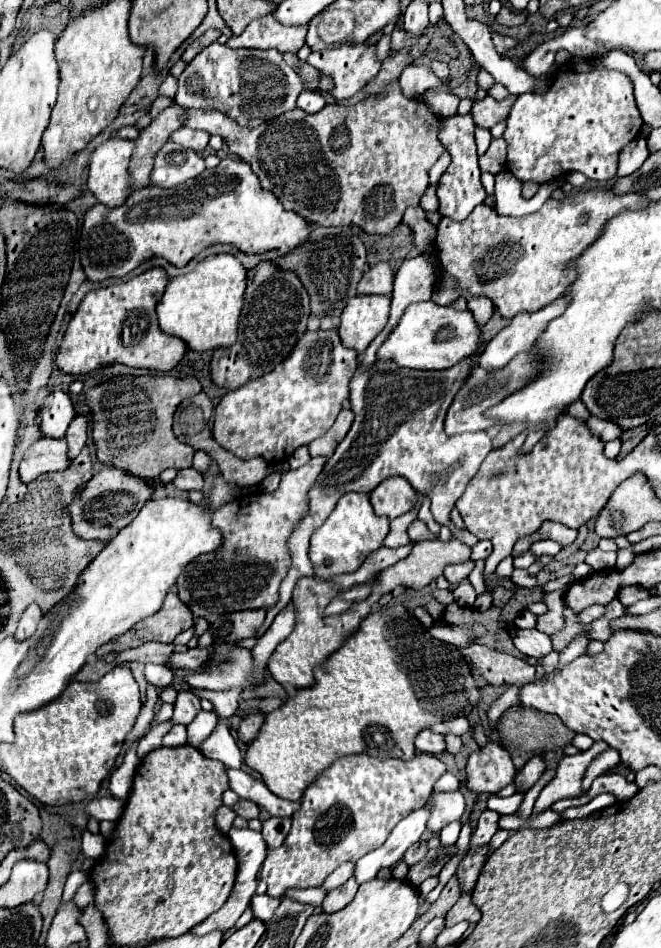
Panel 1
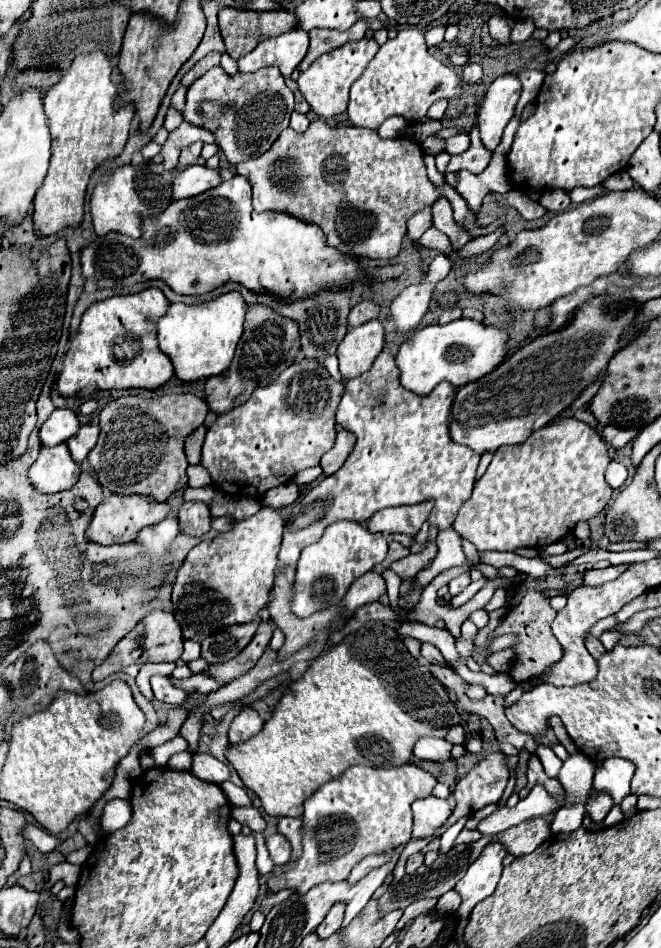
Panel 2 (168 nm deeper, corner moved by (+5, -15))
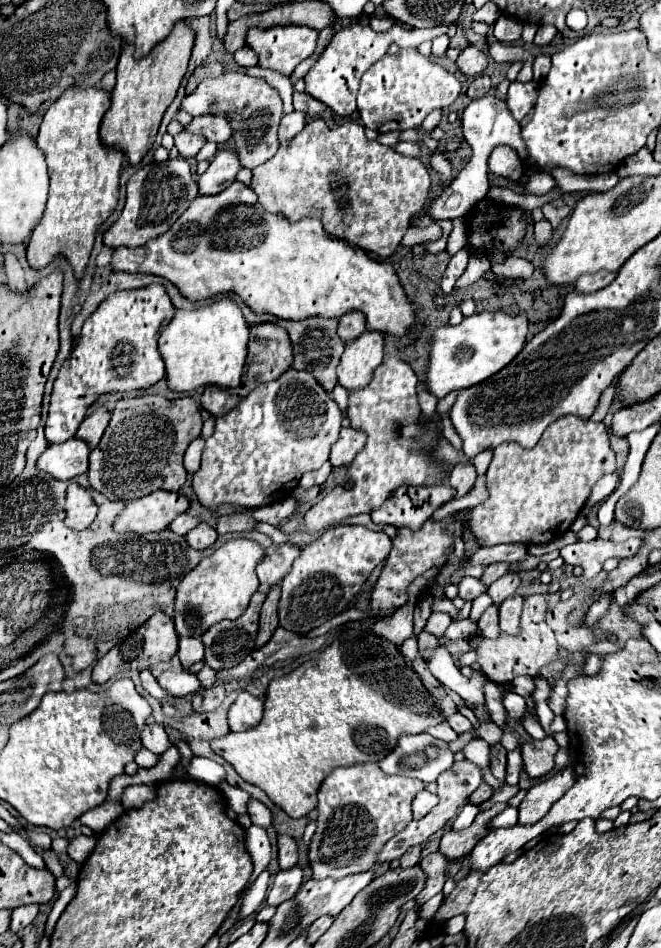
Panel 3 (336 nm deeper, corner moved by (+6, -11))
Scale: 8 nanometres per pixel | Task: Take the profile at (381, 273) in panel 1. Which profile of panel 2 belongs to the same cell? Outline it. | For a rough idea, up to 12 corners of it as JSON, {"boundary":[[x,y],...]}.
{"boundary":[[360,300],[352,306],[348,324],[364,324],[378,318],[380,304]]}

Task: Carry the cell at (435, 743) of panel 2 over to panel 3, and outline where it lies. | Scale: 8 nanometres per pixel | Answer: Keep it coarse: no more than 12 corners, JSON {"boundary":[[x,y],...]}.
{"boundary":[[447,722],[431,726],[431,736],[453,742],[457,732],[453,732]]}

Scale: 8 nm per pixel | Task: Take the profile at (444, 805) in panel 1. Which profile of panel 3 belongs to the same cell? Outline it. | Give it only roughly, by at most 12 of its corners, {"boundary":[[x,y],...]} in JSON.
{"boundary":[[421,790],[413,800],[413,820],[437,804],[437,794]]}

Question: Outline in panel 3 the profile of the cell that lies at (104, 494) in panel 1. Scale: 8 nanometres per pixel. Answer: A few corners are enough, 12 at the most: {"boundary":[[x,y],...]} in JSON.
{"boundary":[[177,492],[131,500],[115,532],[163,532],[189,508]]}

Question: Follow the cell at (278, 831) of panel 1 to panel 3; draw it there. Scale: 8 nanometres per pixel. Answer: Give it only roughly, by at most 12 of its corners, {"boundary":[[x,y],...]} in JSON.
{"boundary":[[279,836],[279,866],[291,870],[299,862],[295,838]]}

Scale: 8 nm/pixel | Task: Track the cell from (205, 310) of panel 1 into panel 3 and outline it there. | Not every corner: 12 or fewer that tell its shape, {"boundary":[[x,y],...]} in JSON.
{"boundary":[[223,298],[159,336],[167,386],[237,388],[249,328]]}

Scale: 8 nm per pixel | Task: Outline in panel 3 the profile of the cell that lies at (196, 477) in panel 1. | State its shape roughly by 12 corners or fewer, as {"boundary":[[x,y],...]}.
{"boundary":[[201,522],[187,536],[187,544],[195,550],[211,548],[217,532]]}

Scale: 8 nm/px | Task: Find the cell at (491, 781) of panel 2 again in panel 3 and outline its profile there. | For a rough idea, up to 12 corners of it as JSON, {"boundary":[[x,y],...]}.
{"boundary":[[481,784],[469,796],[469,802],[479,806],[493,794],[489,784]]}

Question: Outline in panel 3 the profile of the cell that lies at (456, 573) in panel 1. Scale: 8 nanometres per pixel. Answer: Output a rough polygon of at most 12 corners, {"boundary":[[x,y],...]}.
{"boundary":[[463,578],[459,582],[459,596],[475,600],[485,592],[477,578]]}

